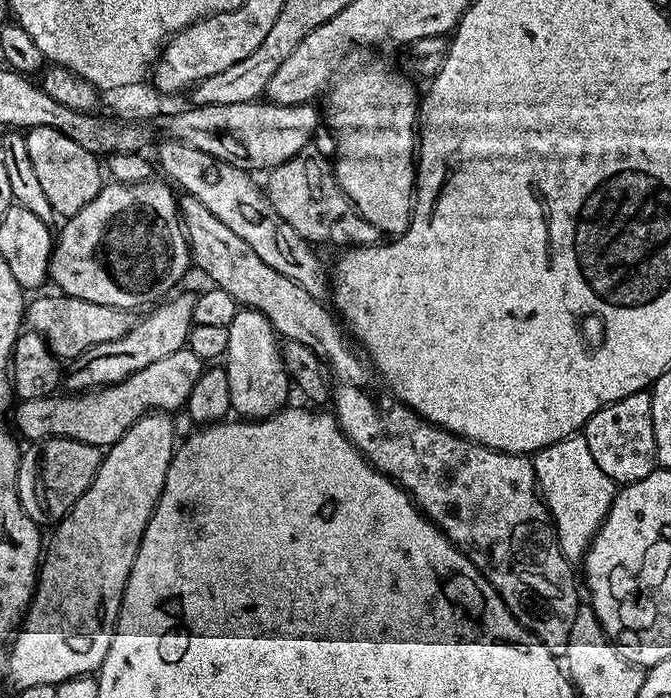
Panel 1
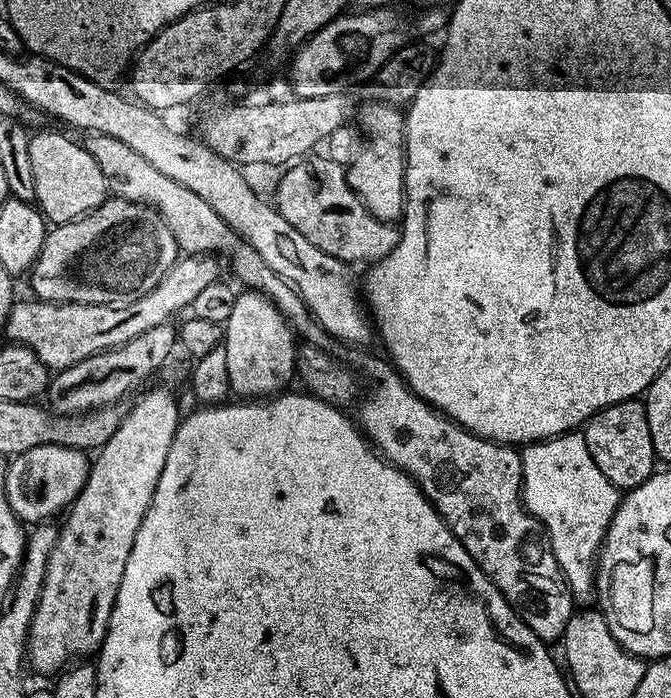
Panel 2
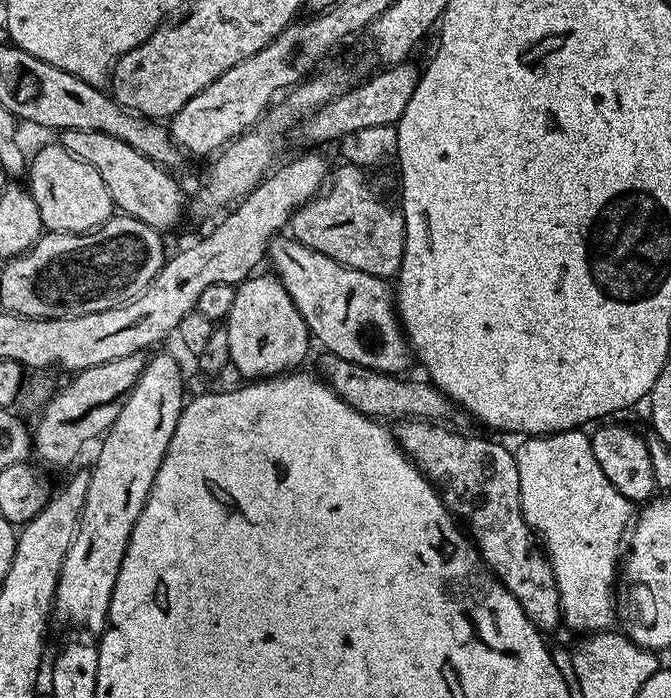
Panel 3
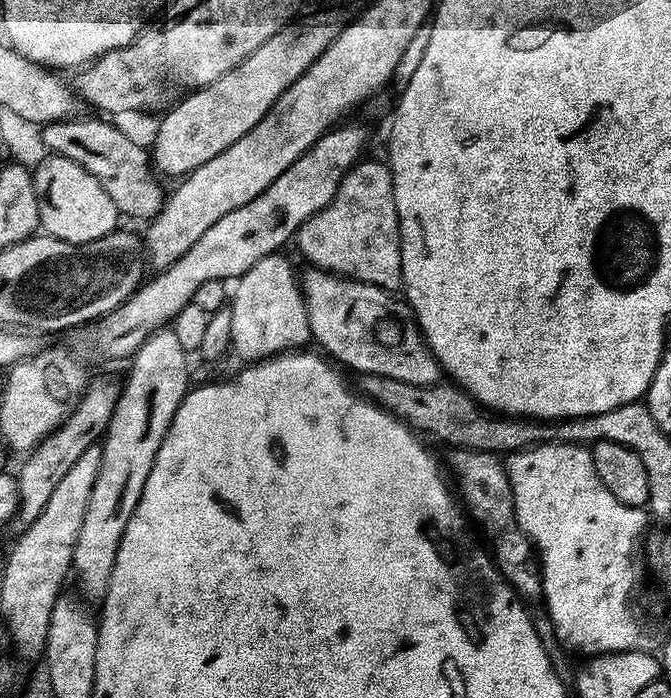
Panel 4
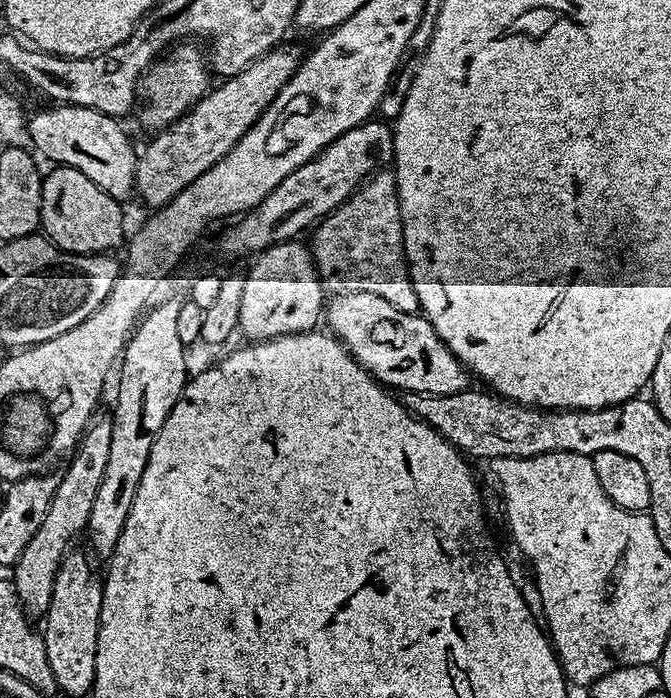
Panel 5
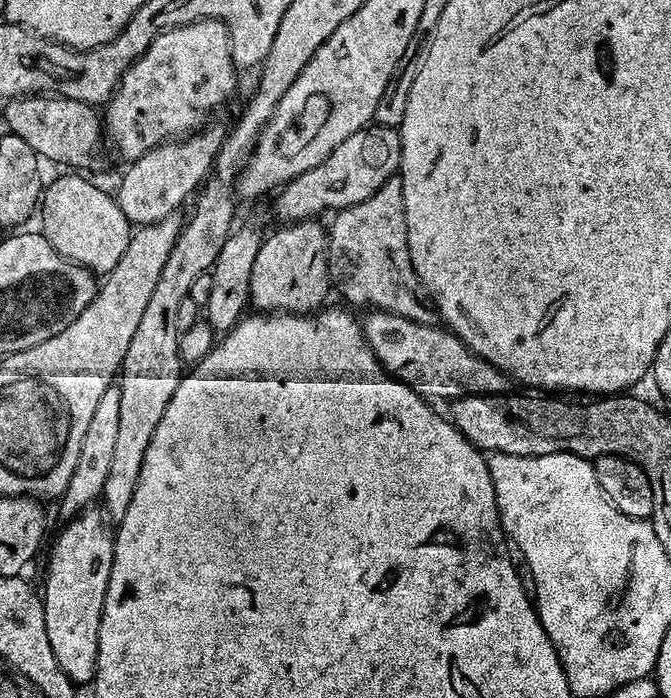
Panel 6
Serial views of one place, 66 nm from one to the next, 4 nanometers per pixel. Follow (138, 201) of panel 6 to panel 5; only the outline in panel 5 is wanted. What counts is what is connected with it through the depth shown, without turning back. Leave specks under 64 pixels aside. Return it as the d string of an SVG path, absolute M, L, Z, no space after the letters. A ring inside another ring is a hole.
M284 42L270 49L265 56L259 56L257 60L250 62L246 70L221 79L217 88L216 85L209 87L208 92L197 104L193 104L173 124L159 129L153 135L156 137L145 146L144 152L142 148L136 161L135 195L140 195L152 210L169 204L182 190L186 190L186 186L190 186L190 182L194 182L194 178L198 178L198 174L206 174L210 166L220 161L251 130L257 118L272 105L276 95L286 86L286 82L290 82L290 78L299 70L301 63L302 52Z

